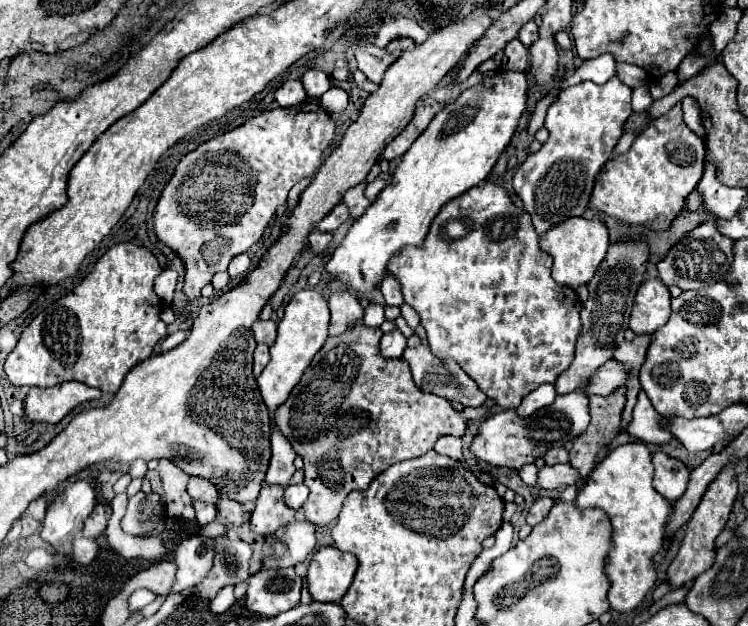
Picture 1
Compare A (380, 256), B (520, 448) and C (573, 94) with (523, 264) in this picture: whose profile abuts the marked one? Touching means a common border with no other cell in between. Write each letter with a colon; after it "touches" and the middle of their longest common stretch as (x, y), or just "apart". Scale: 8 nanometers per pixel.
A: touches (431, 223)
B: touches (506, 409)
C: touches (532, 221)

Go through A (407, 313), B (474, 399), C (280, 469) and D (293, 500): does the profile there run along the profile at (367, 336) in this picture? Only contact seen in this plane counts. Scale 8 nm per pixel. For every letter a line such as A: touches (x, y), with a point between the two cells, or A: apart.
A: apart
B: touches (418, 386)
C: touches (285, 438)
D: touches (308, 494)

